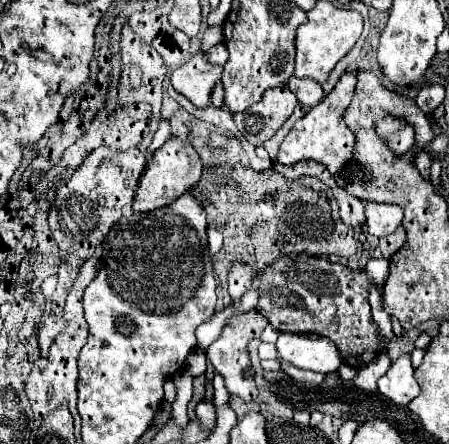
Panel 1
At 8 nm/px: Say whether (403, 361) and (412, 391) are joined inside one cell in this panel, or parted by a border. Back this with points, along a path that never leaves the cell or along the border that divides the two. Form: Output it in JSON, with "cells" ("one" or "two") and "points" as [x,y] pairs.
{"cells":"one","points":[[406,378]]}

